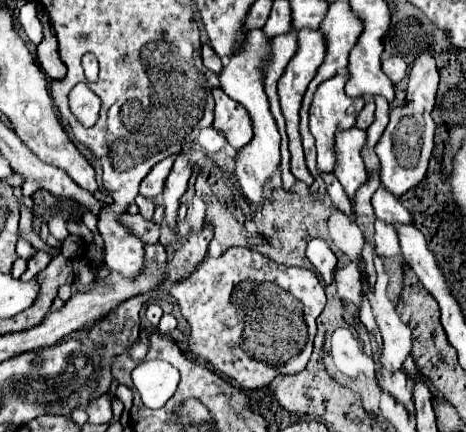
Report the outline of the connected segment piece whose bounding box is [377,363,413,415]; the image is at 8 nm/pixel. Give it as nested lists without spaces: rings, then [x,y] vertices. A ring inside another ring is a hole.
[[[377,363],[377,381],[383,391],[387,391],[397,403],[401,403],[409,411],[409,415],[413,415],[413,391],[403,371],[391,373]]]

